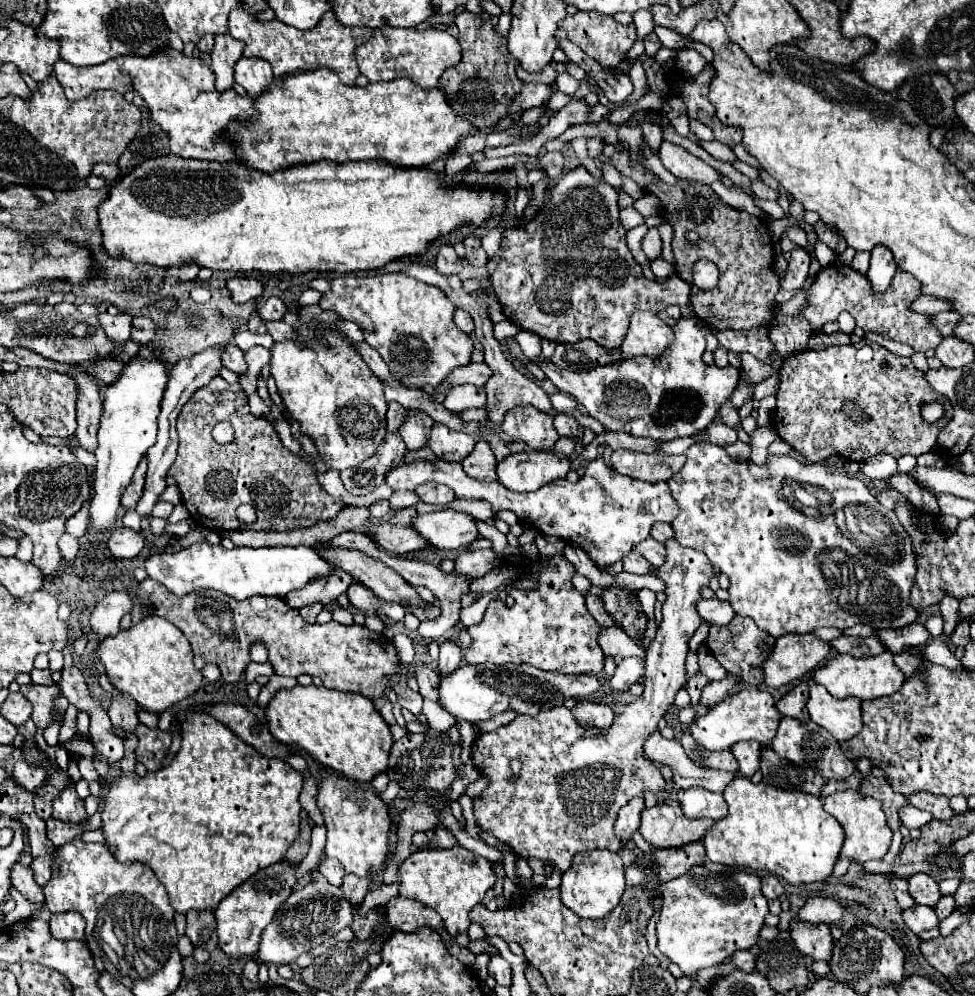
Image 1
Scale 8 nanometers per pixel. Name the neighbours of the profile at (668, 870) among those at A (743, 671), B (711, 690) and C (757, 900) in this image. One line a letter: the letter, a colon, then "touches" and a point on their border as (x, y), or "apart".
A: apart
B: apart
C: touches (682, 875)

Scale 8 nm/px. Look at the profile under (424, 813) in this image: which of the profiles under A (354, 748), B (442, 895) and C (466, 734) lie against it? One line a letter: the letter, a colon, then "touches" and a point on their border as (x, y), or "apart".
A: apart
B: touches (406, 857)
C: apart

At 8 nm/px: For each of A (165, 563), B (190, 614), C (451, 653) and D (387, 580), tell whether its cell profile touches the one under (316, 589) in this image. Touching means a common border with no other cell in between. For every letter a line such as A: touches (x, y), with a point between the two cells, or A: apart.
A: touches (308, 583)
B: touches (289, 605)
C: apart
D: touches (345, 571)

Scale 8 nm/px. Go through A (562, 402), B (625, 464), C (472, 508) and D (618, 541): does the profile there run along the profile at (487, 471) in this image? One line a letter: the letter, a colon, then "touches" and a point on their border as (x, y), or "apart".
A: apart
B: apart
C: apart
D: touches (474, 477)

